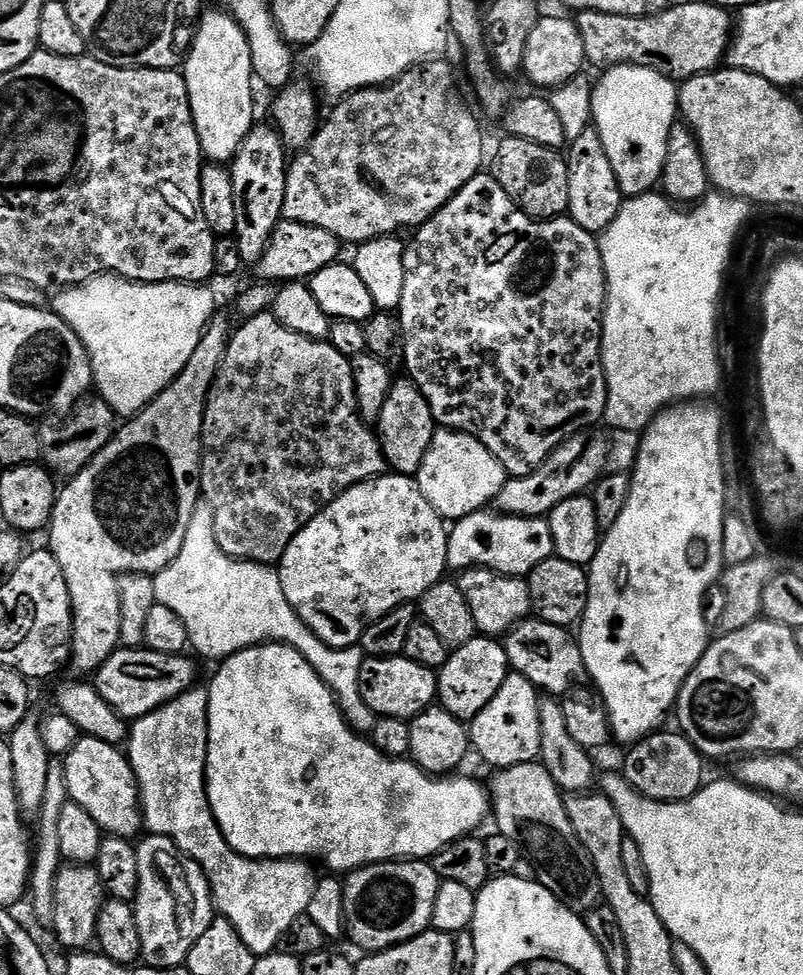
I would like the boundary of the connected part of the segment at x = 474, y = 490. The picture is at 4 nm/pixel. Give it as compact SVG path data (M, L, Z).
M440 428L434 434L430 450L426 450L426 458L422 458L422 466L416 472L414 479L422 490L426 502L434 506L436 513L443 516L445 521L455 522L487 509L495 501L498 490L502 490L506 473L498 458L494 458L494 454L490 454L490 450L486 450L486 446L482 446L480 440L464 432L454 432L451 428Z

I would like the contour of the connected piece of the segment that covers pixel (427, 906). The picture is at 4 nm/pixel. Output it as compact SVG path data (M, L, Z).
M424 858L367 864L343 877L346 936L365 953L381 952L429 931L441 878Z

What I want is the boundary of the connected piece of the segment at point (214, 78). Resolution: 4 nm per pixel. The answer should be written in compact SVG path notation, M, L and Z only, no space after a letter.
M224 10L205 11L198 21L192 46L182 65L201 153L212 162L230 162L257 119L252 105L251 46L243 26Z

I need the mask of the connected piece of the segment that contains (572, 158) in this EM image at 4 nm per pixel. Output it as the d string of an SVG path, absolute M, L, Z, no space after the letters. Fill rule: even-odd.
M595 127L588 128L586 134L582 134L582 138L571 141L566 159L570 174L567 215L578 226L582 226L582 230L593 234L605 232L618 214L622 193L618 186L618 178L614 178L614 166L610 166L610 158L606 158L606 146L602 146L602 138Z

